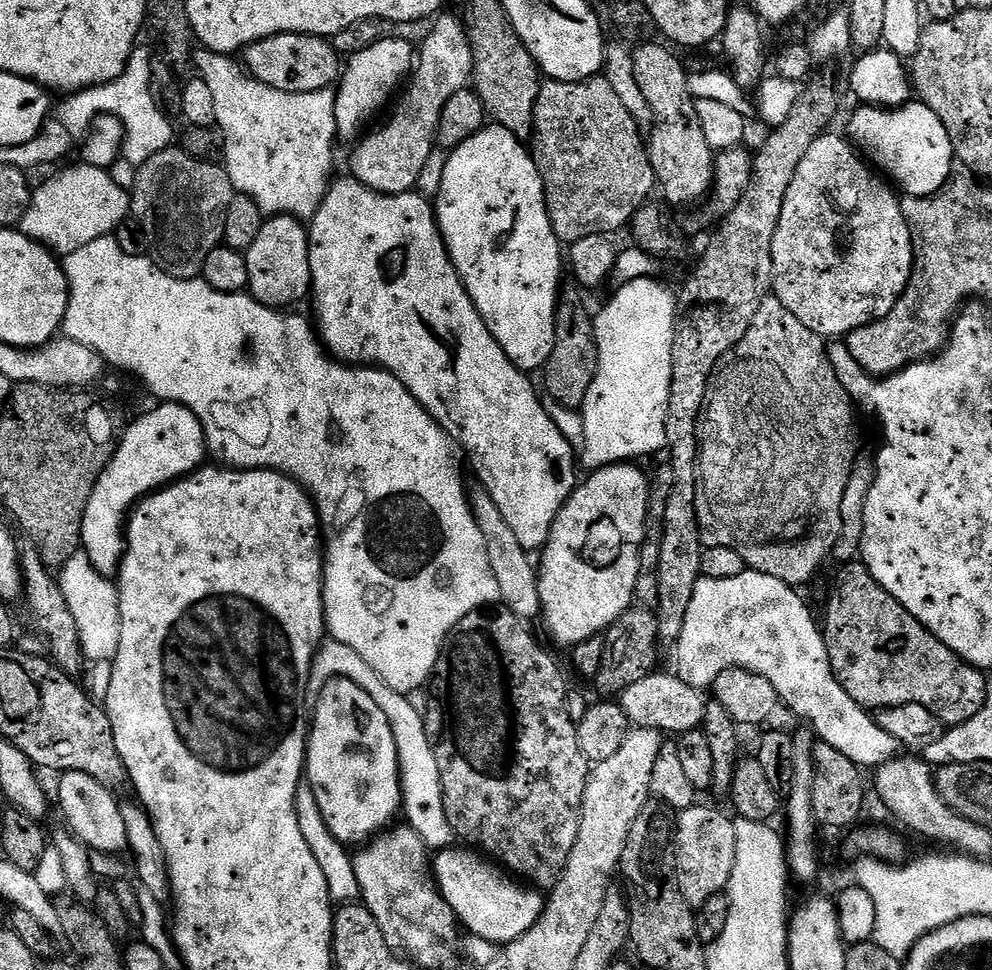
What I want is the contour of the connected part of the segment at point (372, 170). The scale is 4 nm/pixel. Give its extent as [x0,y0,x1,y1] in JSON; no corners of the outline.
[351,15,474,196]

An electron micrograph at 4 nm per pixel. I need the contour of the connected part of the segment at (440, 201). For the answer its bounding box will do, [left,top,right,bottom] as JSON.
[434,123,566,374]

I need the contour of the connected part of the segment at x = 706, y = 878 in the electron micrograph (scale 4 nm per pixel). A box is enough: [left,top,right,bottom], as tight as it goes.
[676,808,734,910]

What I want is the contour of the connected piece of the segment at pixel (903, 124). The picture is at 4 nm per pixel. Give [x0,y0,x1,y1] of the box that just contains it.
[847,102,954,196]

